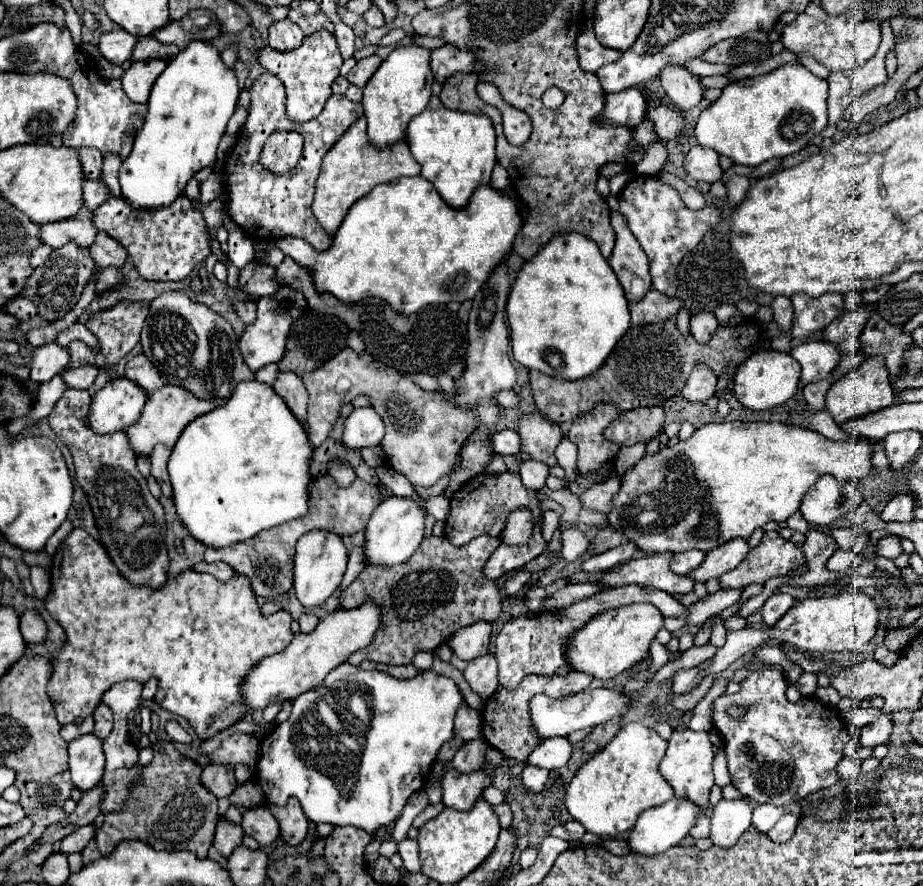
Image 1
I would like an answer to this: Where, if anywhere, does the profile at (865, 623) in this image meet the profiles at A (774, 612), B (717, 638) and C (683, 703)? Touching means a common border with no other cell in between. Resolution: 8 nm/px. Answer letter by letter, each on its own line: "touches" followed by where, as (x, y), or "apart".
A: touches (783, 615)
B: touches (726, 639)
C: touches (696, 685)

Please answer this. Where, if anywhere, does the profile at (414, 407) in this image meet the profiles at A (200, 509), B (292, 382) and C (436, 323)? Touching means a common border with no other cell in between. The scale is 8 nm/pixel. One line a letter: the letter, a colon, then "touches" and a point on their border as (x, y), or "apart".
A: touches (309, 439)
B: touches (307, 403)
C: touches (384, 363)

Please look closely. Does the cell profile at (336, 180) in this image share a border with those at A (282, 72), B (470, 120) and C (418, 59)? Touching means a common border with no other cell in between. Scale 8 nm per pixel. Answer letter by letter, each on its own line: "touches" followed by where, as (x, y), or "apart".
A: apart
B: touches (412, 155)
C: touches (370, 140)

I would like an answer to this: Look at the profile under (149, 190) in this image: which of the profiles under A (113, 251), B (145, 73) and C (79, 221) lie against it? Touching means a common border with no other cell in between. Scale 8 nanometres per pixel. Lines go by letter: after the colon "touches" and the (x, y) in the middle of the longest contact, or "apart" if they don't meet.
A: apart
B: touches (155, 81)
C: apart

